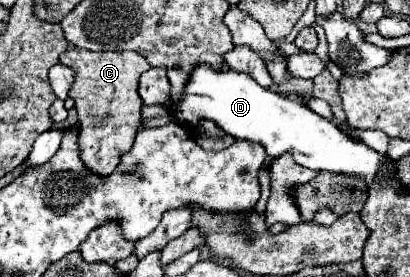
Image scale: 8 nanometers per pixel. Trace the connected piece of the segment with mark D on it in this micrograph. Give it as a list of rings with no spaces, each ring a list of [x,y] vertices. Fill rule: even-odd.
[[[197,64],[189,74],[179,102],[169,102],[165,108],[179,126],[197,128],[201,120],[211,120],[235,140],[259,142],[271,158],[289,152],[295,162],[305,168],[351,174],[365,180],[367,186],[377,180],[379,166],[387,160],[387,156],[343,134],[339,126],[317,116],[305,104],[281,96],[279,92],[265,90],[251,76],[231,68],[215,70],[207,64]]]

